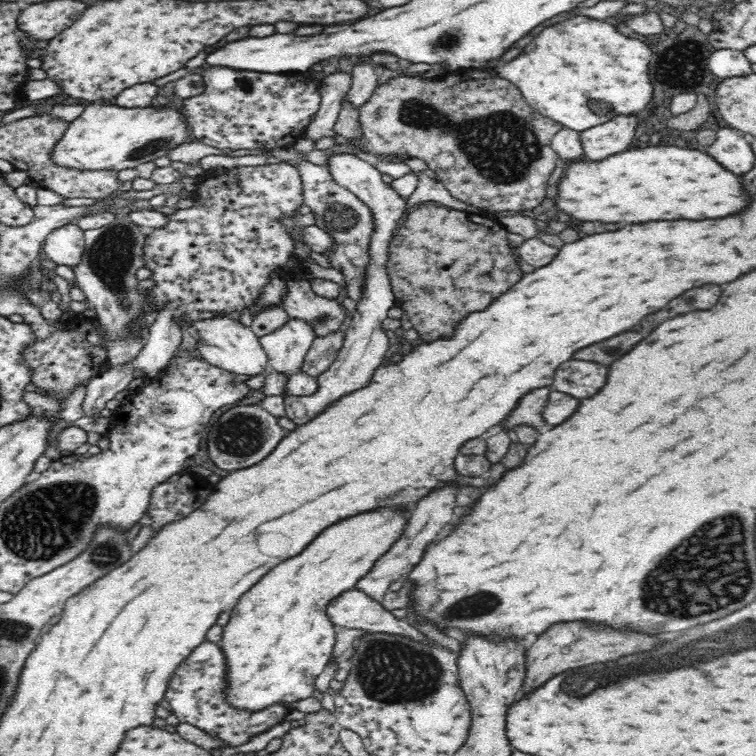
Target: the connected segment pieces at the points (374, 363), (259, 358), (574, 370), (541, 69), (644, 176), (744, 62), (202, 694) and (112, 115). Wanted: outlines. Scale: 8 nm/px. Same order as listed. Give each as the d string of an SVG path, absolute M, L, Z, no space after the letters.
M334 155L329 162L329 169L334 180L341 187L348 189L369 208L372 213L373 230L368 242L368 262L364 266L360 298L356 310L351 315L350 328L345 332L343 349L339 352L336 362L332 363L332 366L322 375L317 376L319 387L312 396L292 396L287 392L282 394L285 416L296 425L312 420L318 412L322 412L330 402L338 400L340 396L364 388L364 384L368 384L368 380L372 378L374 370L382 364L382 359L393 341L392 335L383 330L383 320L387 319L388 310L397 304L387 264L391 254L392 237L408 214L409 196L408 198L400 196L392 185L382 180L382 173L376 167L356 155Z
M228 315L197 317L191 321L193 335L196 337L196 349L210 364L235 374L249 377L261 375L269 371L267 352L262 348L259 336L251 329L232 320Z
M568 360L568 364L560 364L560 372L556 372L554 390L566 392L574 398L594 396L608 378L608 368L596 362L586 360Z
M576 14L545 28L534 37L534 42L528 48L522 50L522 54L493 71L498 77L512 81L530 107L562 126L581 133L615 116L640 114L650 104L654 88L648 76L648 62L652 58L652 50L644 42L624 36L608 20L591 19L585 15Z
M650 146L650 148L642 148L642 150L626 150L618 156L610 156L608 160L602 160L600 164L588 164L588 162L574 162L570 164L568 174L561 178L558 185L557 193L554 197L555 206L563 213L577 220L592 220L592 222L650 222L650 220L680 220L678 216L684 216L686 220L706 220L700 216L708 216L708 218L726 218L728 214L738 214L742 210L746 210L746 206L750 204L750 196L744 190L744 184L740 180L740 176L736 176L734 172L726 170L724 166L720 166L712 156L698 152L698 150L688 150L688 148L676 148L676 146Z
M730 49L714 50L709 56L710 74L727 79L732 77L743 77L752 74L750 62L742 51Z
M206 640L184 659L168 683L165 699L170 704L171 712L180 723L193 724L208 734L219 736L234 747L241 746L255 735L265 733L276 724L280 724L290 711L290 707L284 705L268 707L260 714L232 710L232 707L221 698L222 680L224 680L224 655L221 654L218 644Z
M88 104L79 118L68 122L64 134L56 140L48 156L58 167L72 171L116 171L136 168L142 162L152 162L166 156L168 150L180 146L187 138L187 123L180 111L168 107L122 108L117 105Z

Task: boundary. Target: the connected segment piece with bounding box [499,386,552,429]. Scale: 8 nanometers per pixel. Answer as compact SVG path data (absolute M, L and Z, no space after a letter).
M550 386L546 388L538 388L536 392L530 392L528 396L524 396L524 400L520 402L520 408L512 411L508 420L502 422L499 427L514 428L514 426L520 426L520 424L527 424L528 426L534 426L534 428L540 428L544 424L542 420L542 410L548 402L548 394L552 392Z

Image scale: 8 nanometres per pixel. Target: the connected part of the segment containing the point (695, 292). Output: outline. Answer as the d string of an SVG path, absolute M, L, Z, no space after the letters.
M706 284L702 288L692 288L692 290L680 294L676 300L672 300L668 304L668 308L672 310L672 316L684 314L688 310L696 310L696 308L708 310L708 308L712 308L718 302L720 294L722 294L722 286Z

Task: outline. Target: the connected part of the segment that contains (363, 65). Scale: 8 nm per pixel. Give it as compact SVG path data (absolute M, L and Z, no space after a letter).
M358 62L353 64L350 73L350 90L347 92L347 99L356 107L360 107L372 96L374 89L380 84L374 63Z

